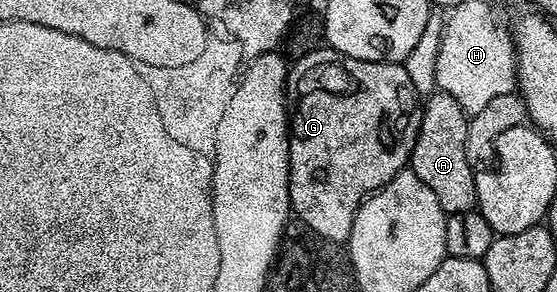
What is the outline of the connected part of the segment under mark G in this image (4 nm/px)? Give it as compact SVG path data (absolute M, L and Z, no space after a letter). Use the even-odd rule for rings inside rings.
M322 47L313 53L308 53L305 57L296 58L292 62L285 83L285 99L288 109L287 128L289 131L289 203L292 212L306 225L302 226L310 234L330 243L344 242L349 236L350 224L353 216L357 214L361 202L370 193L377 192L388 181L395 179L395 175L409 165L409 157L413 154L417 132L421 126L422 106L419 104L417 91L412 86L411 78L407 75L404 64L391 61L360 61L359 59L351 59L342 53L336 53L334 49Z

